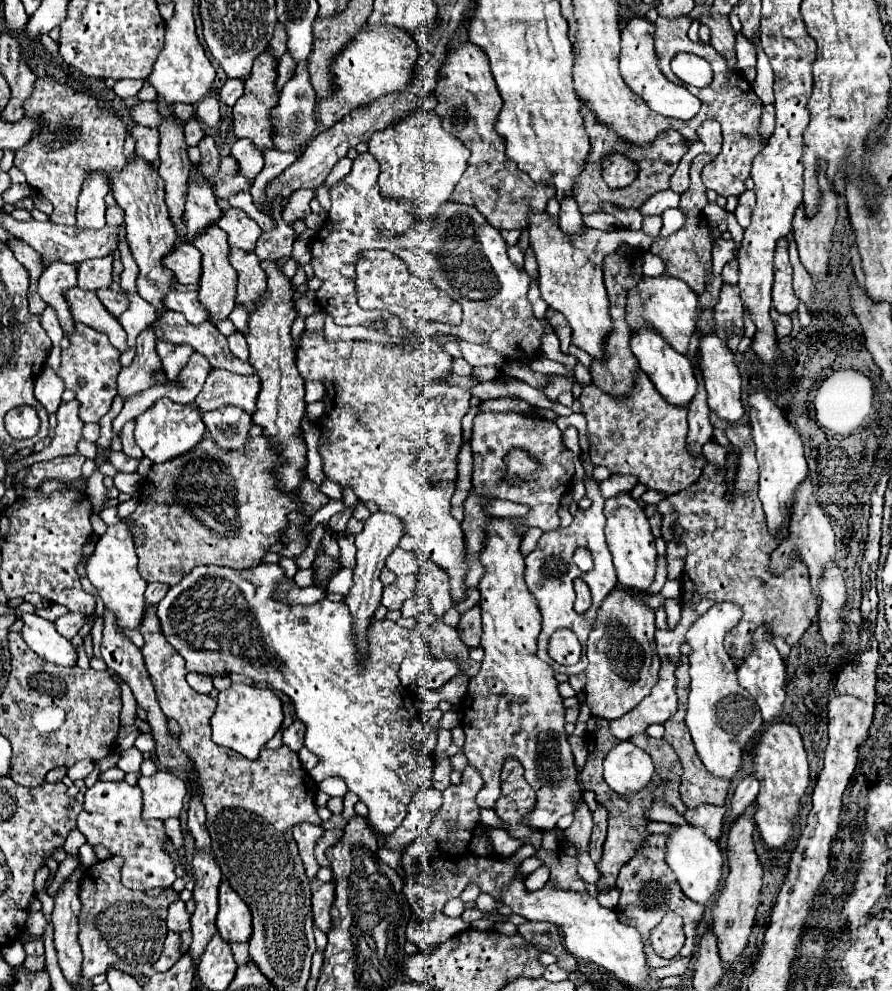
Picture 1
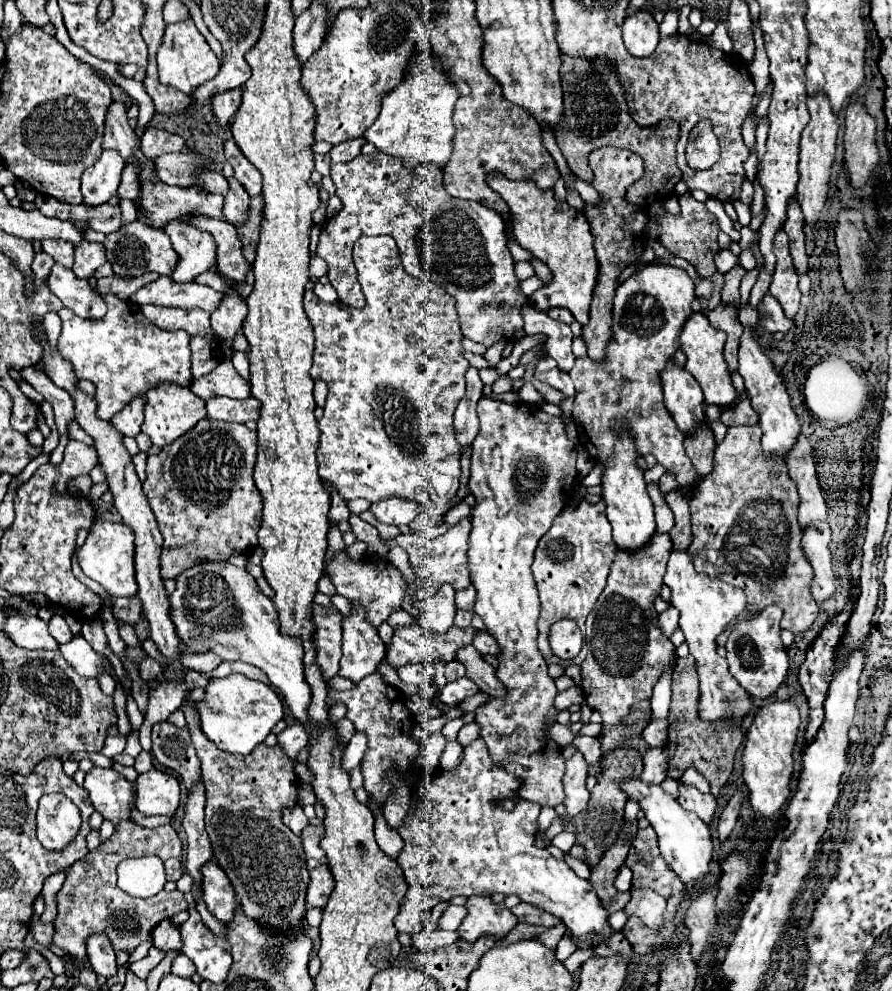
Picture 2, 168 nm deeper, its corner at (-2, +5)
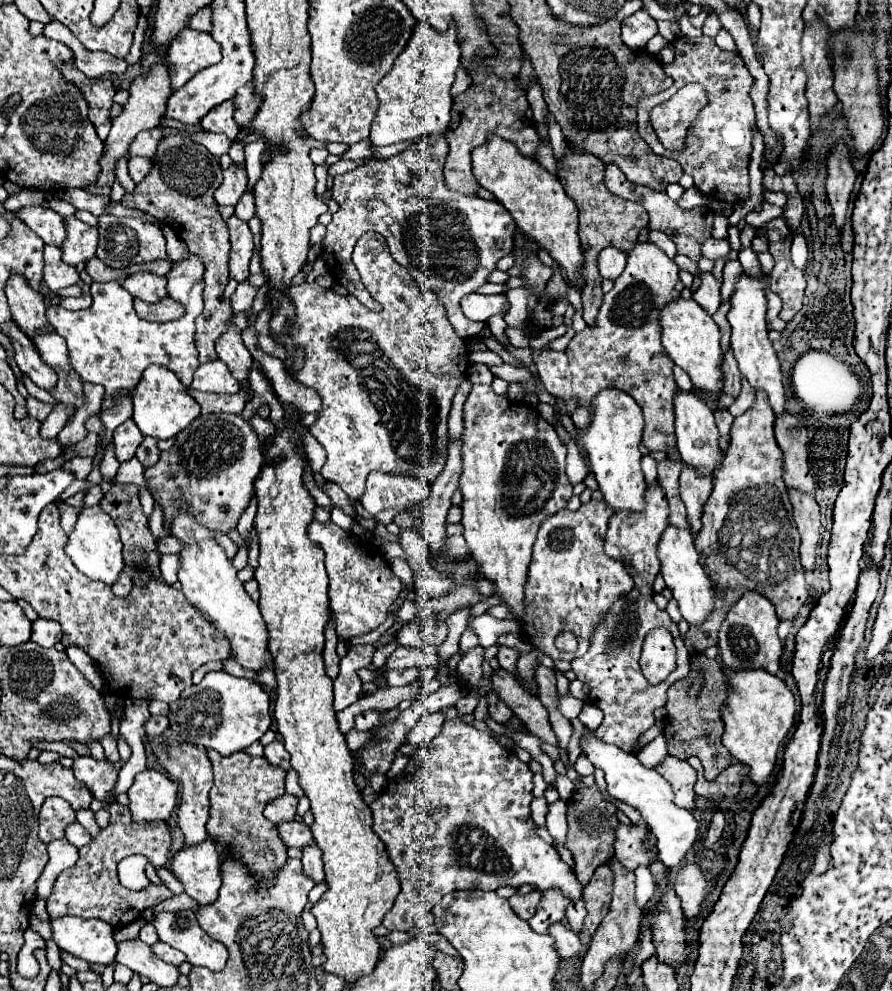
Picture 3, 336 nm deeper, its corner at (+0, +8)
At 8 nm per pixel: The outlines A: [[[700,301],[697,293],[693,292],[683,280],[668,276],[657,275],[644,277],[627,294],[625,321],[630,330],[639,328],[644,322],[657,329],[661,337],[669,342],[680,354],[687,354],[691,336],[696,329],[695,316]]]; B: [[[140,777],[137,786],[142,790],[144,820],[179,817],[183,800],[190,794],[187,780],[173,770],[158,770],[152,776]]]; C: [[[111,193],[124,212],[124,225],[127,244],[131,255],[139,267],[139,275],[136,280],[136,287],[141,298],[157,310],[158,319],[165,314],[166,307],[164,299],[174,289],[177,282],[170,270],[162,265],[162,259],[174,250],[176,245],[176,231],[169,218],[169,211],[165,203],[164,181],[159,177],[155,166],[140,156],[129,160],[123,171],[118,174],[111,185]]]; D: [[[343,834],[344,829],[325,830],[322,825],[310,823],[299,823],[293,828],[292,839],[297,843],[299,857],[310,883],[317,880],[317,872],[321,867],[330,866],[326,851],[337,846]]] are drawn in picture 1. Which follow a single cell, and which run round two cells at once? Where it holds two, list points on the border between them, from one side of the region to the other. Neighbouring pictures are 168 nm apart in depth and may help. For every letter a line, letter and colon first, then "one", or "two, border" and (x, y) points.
A: one
B: one
C: one
D: two, border (326, 830), (316, 841), (313, 851), (316, 861), (321, 866)

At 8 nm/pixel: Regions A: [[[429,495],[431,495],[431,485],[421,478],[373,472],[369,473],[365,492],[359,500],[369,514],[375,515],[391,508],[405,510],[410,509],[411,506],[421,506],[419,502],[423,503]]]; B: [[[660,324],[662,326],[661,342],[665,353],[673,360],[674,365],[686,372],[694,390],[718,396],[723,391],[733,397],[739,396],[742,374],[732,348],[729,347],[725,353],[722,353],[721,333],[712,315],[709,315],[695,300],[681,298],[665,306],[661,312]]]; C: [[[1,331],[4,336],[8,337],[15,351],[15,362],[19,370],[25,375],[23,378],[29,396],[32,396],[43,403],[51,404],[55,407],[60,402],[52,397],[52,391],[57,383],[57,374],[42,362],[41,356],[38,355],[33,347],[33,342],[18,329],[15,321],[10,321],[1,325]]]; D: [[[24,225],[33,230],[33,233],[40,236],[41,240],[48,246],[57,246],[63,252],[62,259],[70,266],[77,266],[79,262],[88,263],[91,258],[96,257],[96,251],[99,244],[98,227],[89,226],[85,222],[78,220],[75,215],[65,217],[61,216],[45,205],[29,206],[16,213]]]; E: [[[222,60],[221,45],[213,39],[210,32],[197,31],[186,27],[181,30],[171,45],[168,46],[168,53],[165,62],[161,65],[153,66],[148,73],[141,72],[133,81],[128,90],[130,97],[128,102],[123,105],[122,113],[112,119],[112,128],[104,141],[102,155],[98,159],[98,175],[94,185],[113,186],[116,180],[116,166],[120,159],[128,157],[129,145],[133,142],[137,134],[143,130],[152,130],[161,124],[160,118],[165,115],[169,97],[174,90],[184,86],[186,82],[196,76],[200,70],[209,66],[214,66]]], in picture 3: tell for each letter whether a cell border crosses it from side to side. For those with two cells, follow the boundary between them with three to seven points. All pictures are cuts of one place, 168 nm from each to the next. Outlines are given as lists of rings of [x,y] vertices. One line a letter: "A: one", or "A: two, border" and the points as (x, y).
A: one
B: two, border (723, 353), (721, 357), (722, 390)
C: two, border (25, 376), (38, 386), (50, 393)
D: two, border (67, 219), (65, 240), (60, 248)
E: two, border (166, 61), (170, 87), (173, 90)

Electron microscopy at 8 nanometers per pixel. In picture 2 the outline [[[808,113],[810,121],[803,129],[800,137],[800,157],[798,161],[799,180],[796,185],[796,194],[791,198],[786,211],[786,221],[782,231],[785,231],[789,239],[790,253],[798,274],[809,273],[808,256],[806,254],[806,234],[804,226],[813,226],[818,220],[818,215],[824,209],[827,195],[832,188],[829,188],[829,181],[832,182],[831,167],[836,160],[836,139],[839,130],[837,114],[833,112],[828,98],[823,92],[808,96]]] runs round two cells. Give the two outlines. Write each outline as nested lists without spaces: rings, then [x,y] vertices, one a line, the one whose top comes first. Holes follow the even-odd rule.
[[[823,92],[808,96],[808,113],[810,121],[803,129],[800,137],[800,157],[798,161],[799,180],[796,185],[796,201],[804,215],[804,221],[813,226],[818,220],[818,215],[824,209],[827,195],[832,188],[829,188],[829,181],[832,182],[831,167],[836,160],[836,139],[839,130],[837,114],[833,112],[828,98]]]
[[[795,196],[791,198],[786,211],[786,221],[782,231],[785,231],[789,239],[790,253],[798,274],[809,273],[808,256],[806,254],[806,234],[804,234],[804,215]]]

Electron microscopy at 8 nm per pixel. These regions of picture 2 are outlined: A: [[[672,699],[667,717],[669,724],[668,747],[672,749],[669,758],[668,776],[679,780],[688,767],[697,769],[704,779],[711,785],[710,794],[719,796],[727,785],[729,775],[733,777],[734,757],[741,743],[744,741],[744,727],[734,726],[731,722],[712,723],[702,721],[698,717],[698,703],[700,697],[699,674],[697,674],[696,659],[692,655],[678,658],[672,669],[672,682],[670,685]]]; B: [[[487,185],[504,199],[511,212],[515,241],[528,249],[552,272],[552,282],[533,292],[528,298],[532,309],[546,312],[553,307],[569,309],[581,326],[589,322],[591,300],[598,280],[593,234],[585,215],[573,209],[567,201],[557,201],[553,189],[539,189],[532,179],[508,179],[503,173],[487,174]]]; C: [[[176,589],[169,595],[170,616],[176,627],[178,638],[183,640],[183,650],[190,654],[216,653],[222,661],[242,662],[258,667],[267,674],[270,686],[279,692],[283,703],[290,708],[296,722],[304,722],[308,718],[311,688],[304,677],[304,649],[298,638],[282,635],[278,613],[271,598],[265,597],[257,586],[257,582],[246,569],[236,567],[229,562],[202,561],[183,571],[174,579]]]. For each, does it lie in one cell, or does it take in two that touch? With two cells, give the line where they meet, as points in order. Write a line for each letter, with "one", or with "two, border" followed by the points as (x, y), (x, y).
A: one
B: one
C: one

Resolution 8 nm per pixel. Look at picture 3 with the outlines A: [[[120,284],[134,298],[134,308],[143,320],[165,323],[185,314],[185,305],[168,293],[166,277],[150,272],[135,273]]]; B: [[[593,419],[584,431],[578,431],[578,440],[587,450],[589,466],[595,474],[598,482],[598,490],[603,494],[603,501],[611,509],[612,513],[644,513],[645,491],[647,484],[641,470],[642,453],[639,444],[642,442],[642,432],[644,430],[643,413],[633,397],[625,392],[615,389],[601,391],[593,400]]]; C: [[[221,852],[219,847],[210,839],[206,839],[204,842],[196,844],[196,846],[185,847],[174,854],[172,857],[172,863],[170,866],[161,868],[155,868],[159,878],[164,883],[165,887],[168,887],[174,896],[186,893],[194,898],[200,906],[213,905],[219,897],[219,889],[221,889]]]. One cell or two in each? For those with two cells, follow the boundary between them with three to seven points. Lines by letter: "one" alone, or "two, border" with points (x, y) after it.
A: two, border (169, 295), (162, 297), (156, 302), (134, 299)
B: one
C: two, border (169, 867), (169, 870), (184, 887), (183, 890), (185, 892)

